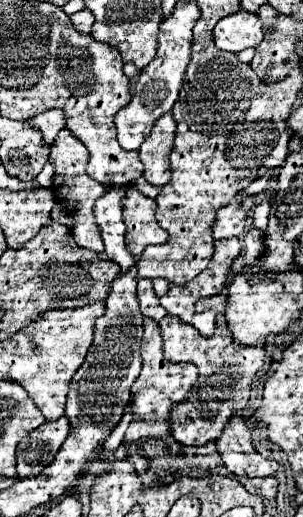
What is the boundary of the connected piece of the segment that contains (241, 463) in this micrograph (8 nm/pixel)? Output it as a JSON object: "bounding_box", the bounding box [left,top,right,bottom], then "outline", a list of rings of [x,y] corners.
{"bounding_box":[217,415,279,477],"outline":[[[234,415],[225,429],[227,431],[217,441],[217,451],[223,453],[223,463],[225,463],[225,467],[227,467],[229,473],[233,473],[233,475],[247,475],[247,477],[267,477],[267,475],[275,475],[279,463],[277,461],[271,461],[271,459],[265,459],[259,451],[255,451],[251,429],[245,425],[245,421],[241,416]]]}

